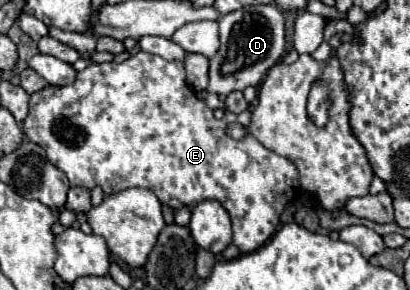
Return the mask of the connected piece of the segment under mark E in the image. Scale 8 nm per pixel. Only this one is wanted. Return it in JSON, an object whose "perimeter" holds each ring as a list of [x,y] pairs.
{"perimeter":[[[141,50],[135,56],[127,58],[125,62],[89,64],[85,70],[77,72],[77,80],[73,84],[69,84],[69,86],[47,86],[41,92],[31,94],[31,98],[29,98],[29,116],[23,122],[23,132],[25,132],[27,140],[31,140],[33,144],[41,146],[47,152],[47,160],[51,160],[53,166],[57,166],[59,170],[65,172],[65,176],[69,178],[71,186],[79,186],[79,188],[87,188],[87,190],[91,190],[95,186],[101,186],[103,192],[105,192],[105,196],[121,192],[121,190],[127,190],[127,188],[133,188],[133,186],[143,186],[143,188],[149,188],[159,198],[159,202],[163,206],[173,208],[173,212],[177,212],[183,206],[187,206],[189,210],[193,210],[203,200],[217,200],[229,212],[229,218],[233,222],[233,244],[243,254],[247,254],[247,252],[253,252],[255,248],[261,248],[275,234],[275,230],[279,228],[279,216],[281,216],[285,204],[293,198],[293,192],[295,192],[295,196],[299,194],[299,174],[297,174],[297,168],[295,168],[293,160],[283,158],[283,156],[275,154],[273,150],[265,148],[253,134],[247,134],[243,140],[229,138],[227,132],[225,132],[225,128],[227,128],[229,122],[241,122],[243,126],[249,126],[249,122],[251,122],[251,110],[247,108],[241,114],[225,112],[225,116],[221,120],[215,120],[211,108],[203,100],[199,100],[193,94],[193,90],[187,86],[181,62],[167,62],[161,56],[147,54],[147,52]]]}

